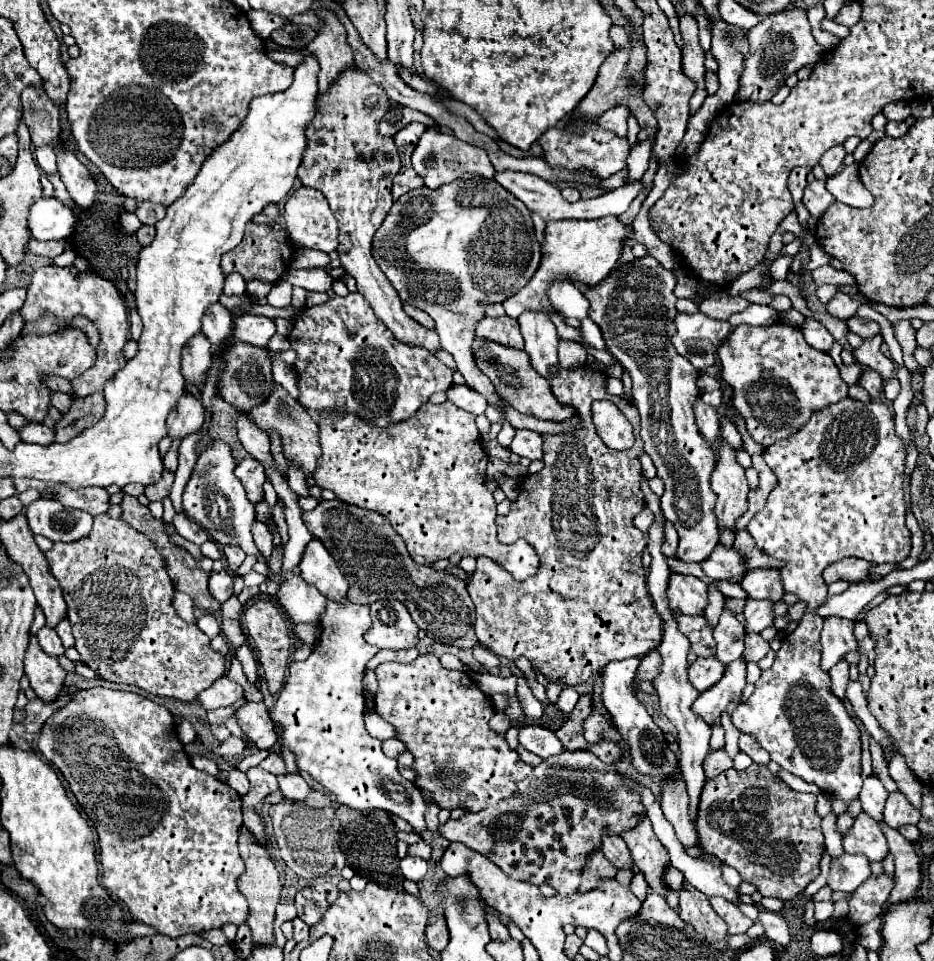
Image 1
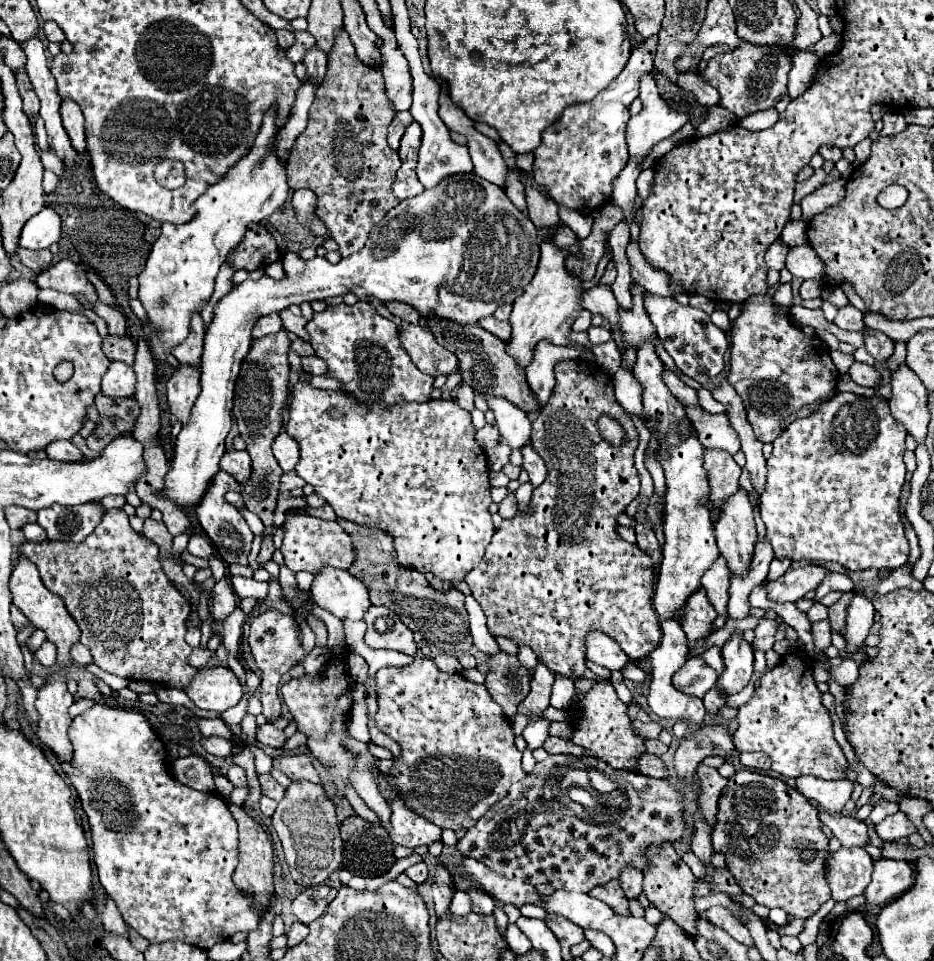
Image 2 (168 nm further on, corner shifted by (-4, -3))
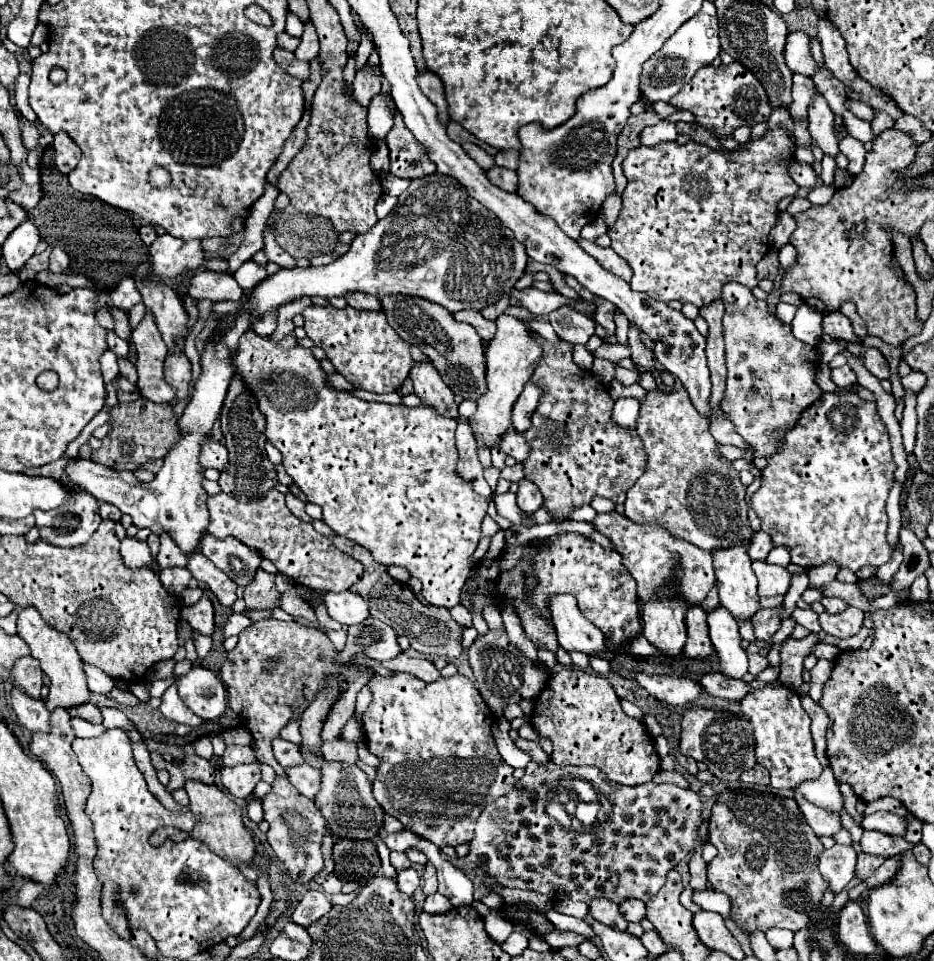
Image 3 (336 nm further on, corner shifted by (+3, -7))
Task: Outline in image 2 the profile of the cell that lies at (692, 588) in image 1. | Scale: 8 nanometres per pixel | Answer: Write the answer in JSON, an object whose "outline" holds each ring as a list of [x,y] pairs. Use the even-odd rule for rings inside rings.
{"outline":[[[700,588],[698,592],[694,592],[688,598],[686,610],[684,610],[684,618],[682,622],[682,630],[686,632],[690,642],[696,642],[700,638],[706,638],[712,630],[714,630],[714,618],[716,618],[716,610],[714,606],[708,602],[706,592]]]}

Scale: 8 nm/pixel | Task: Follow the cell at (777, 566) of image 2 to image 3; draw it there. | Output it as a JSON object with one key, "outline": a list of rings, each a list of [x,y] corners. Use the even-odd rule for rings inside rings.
{"outline":[[[773,548],[767,556],[767,562],[769,564],[781,564],[781,566],[787,566],[789,564],[789,552],[785,548]]]}

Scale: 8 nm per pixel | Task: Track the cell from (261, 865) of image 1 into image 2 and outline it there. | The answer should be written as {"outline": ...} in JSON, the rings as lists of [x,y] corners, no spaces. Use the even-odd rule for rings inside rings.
{"outline":[[[222,796],[222,798],[228,804],[234,820],[238,822],[238,866],[236,866],[236,872],[234,872],[234,882],[242,892],[252,896],[254,906],[258,908],[258,912],[262,912],[264,906],[270,902],[272,892],[274,892],[274,882],[272,882],[272,868],[274,868],[272,842],[268,840],[268,834],[264,832],[264,828],[256,820],[252,820],[244,812],[242,806],[230,802],[228,796]]]}

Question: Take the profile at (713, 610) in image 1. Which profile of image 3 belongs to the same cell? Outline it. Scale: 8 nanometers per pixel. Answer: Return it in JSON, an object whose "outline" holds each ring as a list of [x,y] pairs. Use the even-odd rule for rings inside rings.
{"outline":[[[709,672],[701,678],[701,686],[711,694],[727,700],[741,700],[749,692],[749,684],[745,680],[729,680],[721,676],[721,672]]]}

